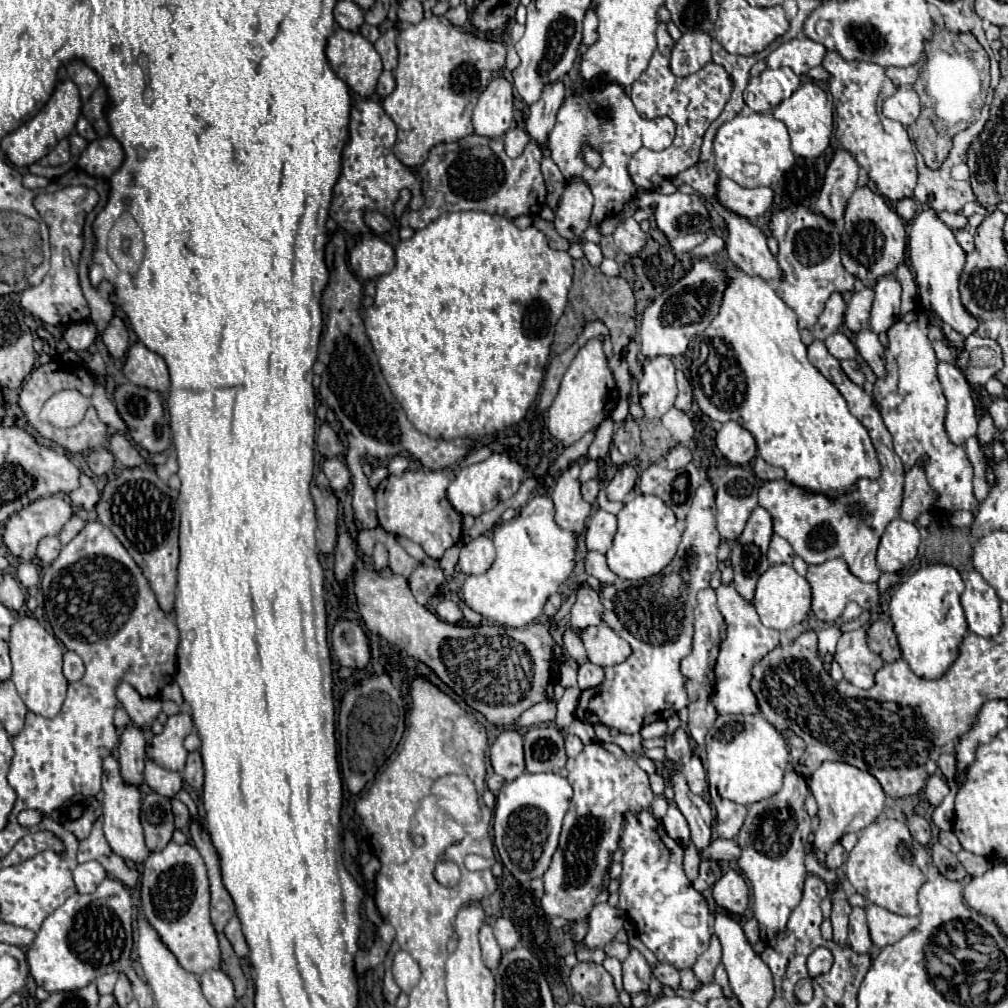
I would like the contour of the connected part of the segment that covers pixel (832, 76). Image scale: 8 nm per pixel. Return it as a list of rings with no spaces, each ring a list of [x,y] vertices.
[[[833,51],[825,55],[821,65],[829,73],[827,85],[837,109],[835,139],[843,145],[843,149],[853,153],[861,167],[865,167],[869,179],[883,197],[889,201],[913,197],[913,189],[917,185],[917,165],[911,139],[901,123],[889,121],[885,115],[881,115],[885,99],[895,93],[895,85],[885,75],[885,69],[865,61],[847,63]]]

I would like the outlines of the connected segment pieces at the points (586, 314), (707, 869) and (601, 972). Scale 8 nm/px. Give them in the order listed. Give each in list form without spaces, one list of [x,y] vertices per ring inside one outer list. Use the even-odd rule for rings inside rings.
[[[575,259],[575,273],[573,273],[573,287],[569,291],[569,305],[565,309],[563,319],[563,327],[557,327],[557,335],[555,341],[551,345],[551,349],[555,353],[565,351],[567,347],[571,347],[577,339],[577,335],[581,333],[581,327],[587,321],[603,321],[611,333],[613,339],[613,349],[617,355],[623,353],[623,349],[629,345],[629,341],[635,337],[635,295],[631,285],[623,279],[623,277],[607,277],[599,271],[599,267],[589,265],[589,261],[583,259]]]
[[[701,859],[701,869],[699,869],[699,877],[693,881],[693,887],[697,891],[705,891],[709,887],[713,887],[713,883],[717,879],[721,879],[723,875],[723,867],[721,863],[713,861],[713,859]]]
[[[581,961],[571,969],[571,987],[585,999],[591,999],[597,1005],[617,1005],[617,989],[613,987],[613,977],[605,971],[603,965],[593,961]]]

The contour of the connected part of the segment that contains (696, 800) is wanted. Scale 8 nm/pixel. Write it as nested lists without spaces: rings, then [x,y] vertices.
[[[675,773],[671,777],[673,789],[675,789],[675,803],[689,821],[691,829],[691,841],[699,851],[707,849],[713,839],[713,811],[709,803],[703,801],[703,797],[693,795],[685,783],[685,777],[681,773]]]

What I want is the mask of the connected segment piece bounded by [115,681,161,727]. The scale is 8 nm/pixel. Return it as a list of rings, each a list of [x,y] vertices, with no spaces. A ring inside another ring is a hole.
[[[121,681],[117,685],[117,701],[123,705],[123,709],[129,713],[131,721],[139,727],[151,727],[151,723],[155,721],[155,717],[161,711],[161,701],[159,699],[151,699],[147,703],[147,699],[143,699],[129,683]]]

